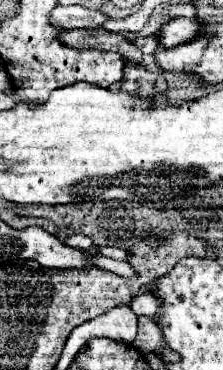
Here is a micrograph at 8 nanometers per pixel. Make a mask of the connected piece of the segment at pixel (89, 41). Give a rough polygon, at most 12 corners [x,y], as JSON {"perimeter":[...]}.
{"perimeter":[[63,30],[59,40],[71,48],[121,52],[135,60],[135,46],[121,34]]}

